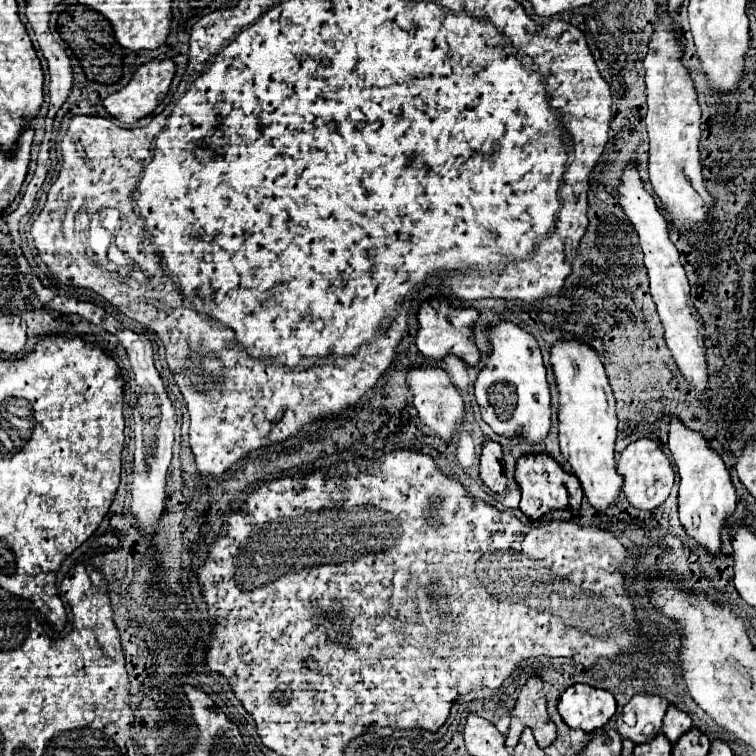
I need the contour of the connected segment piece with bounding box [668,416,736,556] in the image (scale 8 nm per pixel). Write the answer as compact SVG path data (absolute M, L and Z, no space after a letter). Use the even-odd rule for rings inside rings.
M670 416L668 448L680 472L680 496L678 496L680 522L690 538L698 540L712 556L716 556L720 554L720 532L726 514L734 512L734 504L736 504L736 490L730 482L730 472L724 466L722 458L702 438L702 434L684 426L680 418L674 416Z

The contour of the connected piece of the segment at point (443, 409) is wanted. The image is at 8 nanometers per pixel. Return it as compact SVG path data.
M416 366L408 368L406 372L406 384L412 392L414 398L414 408L420 416L420 420L430 426L436 434L440 434L442 440L450 440L452 432L460 430L464 422L464 402L454 384L450 382L448 374L442 368L432 368L432 366Z

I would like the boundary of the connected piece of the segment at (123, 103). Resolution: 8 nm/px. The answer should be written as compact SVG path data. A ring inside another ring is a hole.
M152 60L152 62L148 62L148 64L142 64L142 66L136 70L136 74L132 76L132 80L130 80L128 86L124 86L124 88L122 88L120 92L116 92L116 94L110 94L110 96L104 100L106 112L108 112L112 118L116 118L116 120L120 120L120 122L124 122L124 124L134 124L134 122L138 122L140 118L150 116L150 114L156 110L156 106L160 104L160 100L168 94L168 88L170 88L170 84L172 84L174 72L176 72L176 68L174 68L174 62L172 62L172 60Z

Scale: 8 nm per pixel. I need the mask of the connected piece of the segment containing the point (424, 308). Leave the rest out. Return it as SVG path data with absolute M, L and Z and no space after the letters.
M440 298L424 300L418 308L418 332L416 346L430 360L442 360L448 354L462 358L466 364L474 366L478 362L478 348L472 340L472 324L478 320L478 312L474 308L456 308Z

